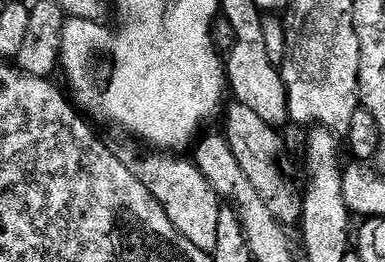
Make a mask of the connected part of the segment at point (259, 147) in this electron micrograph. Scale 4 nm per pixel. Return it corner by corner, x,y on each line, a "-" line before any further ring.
232,99
226,105
223,116
223,128
221,134
227,140
229,150
233,150
233,158
237,158
237,166
253,182
253,190
265,202
269,214
284,226
295,226
299,222
299,210
301,207
301,194
293,181
287,177
283,164
279,161
279,155
283,152
283,140
279,137
280,129
276,125
265,122
249,106
245,106
240,100

